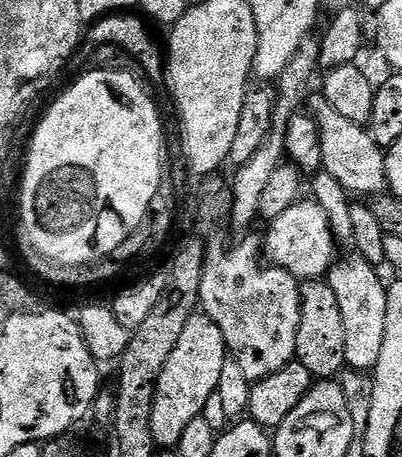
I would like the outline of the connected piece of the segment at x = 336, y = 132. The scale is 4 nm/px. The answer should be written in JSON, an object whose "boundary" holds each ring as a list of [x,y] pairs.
{"boundary":[[[312,93],[307,96],[306,111],[320,130],[324,170],[328,171],[353,196],[379,196],[386,187],[385,148],[379,147],[372,140],[367,126],[350,121],[350,117],[342,117],[342,113],[338,113],[338,109],[334,109],[334,105],[330,105],[330,101],[326,101],[322,93],[316,95]]]}

